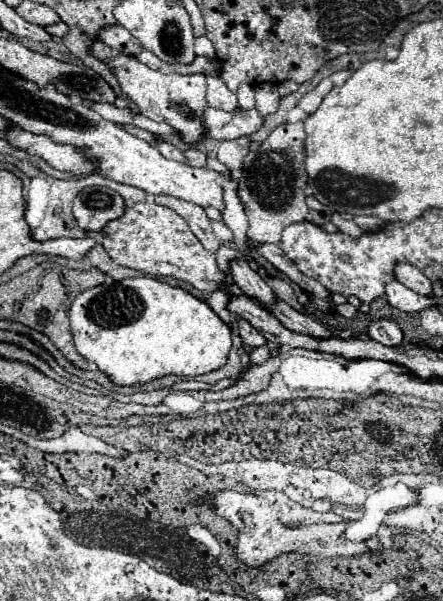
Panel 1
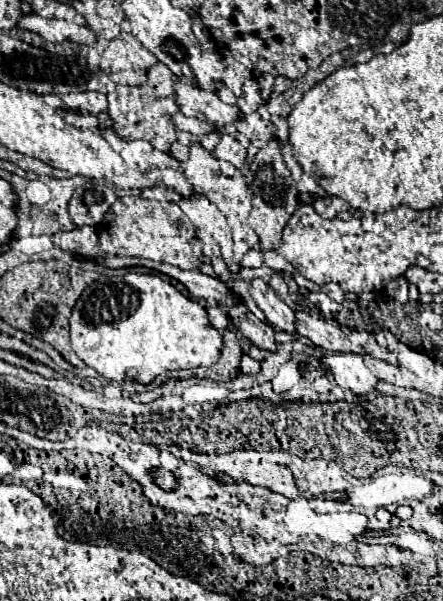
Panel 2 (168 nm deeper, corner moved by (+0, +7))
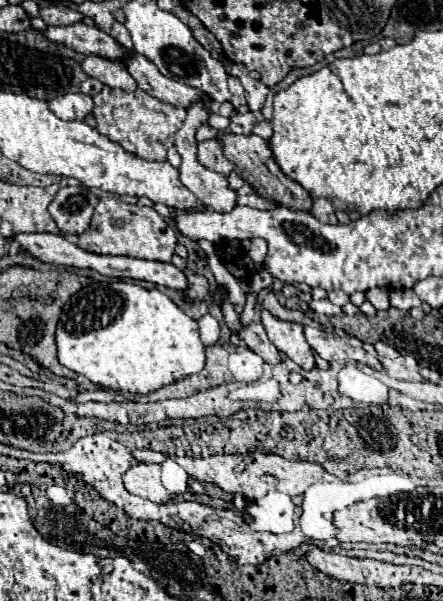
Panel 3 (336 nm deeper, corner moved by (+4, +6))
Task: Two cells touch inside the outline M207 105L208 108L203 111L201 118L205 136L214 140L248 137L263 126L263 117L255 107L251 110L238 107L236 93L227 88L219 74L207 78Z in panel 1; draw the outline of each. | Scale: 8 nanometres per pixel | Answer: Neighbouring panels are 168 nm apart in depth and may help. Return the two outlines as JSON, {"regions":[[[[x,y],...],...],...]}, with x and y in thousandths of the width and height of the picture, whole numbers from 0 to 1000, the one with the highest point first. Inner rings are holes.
{"regions":[[[[494,123],[467,130],[467,175],[474,180],[510,183],[510,186],[526,186],[537,178],[533,155],[512,146],[494,130]]],[[[470,178],[454,196],[463,226],[490,235],[560,228],[585,218],[596,201],[576,178],[567,183],[535,178],[526,186]]]]}

